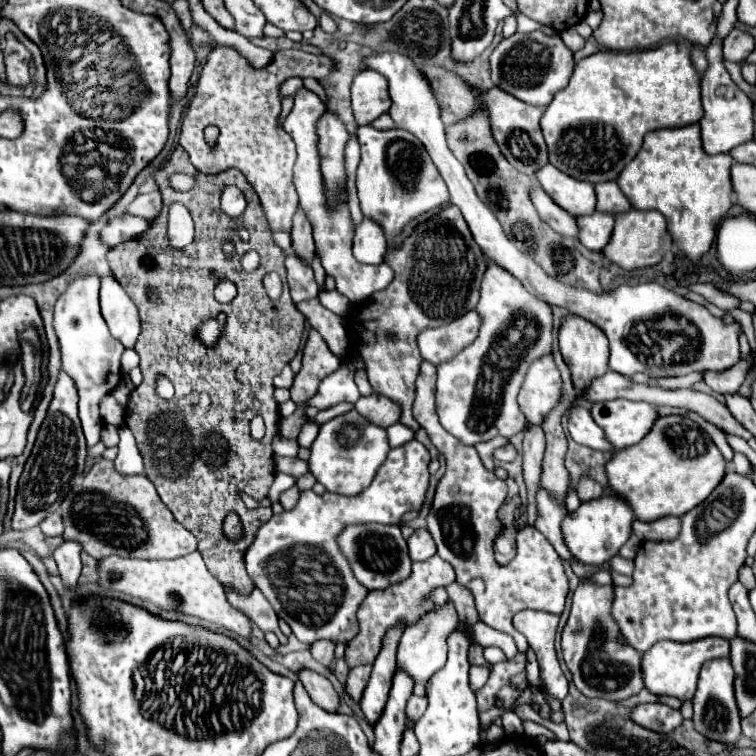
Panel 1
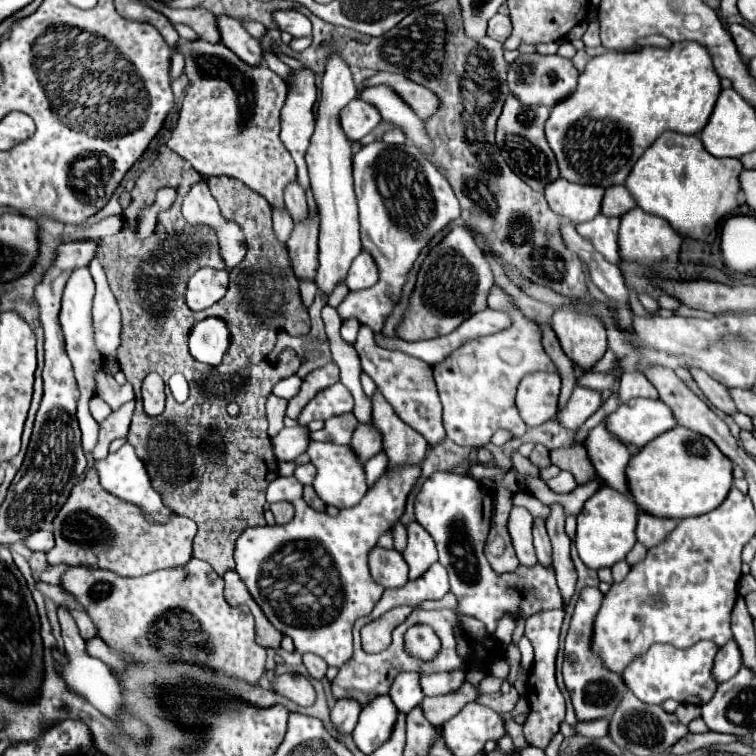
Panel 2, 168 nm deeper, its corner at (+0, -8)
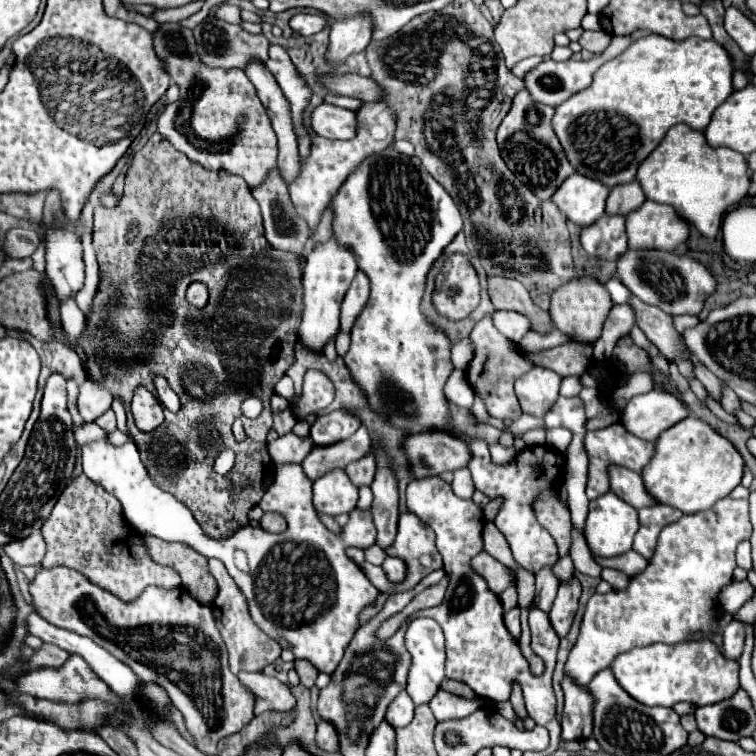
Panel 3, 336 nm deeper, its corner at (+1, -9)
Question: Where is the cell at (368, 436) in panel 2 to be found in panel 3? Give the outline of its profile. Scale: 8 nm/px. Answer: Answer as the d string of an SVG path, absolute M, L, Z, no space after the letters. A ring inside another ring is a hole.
M366 454L366 456L362 456L362 460L356 460L356 464L348 464L346 466L346 474L350 476L350 480L356 486L368 486L368 484L372 484L374 470L376 470L374 454Z

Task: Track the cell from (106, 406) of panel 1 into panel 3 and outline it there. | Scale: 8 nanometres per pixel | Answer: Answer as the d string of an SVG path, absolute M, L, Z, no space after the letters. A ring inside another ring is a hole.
M82 380L80 382L80 396L78 396L78 408L80 414L86 418L86 422L94 422L98 416L102 416L112 404L112 394L96 380Z

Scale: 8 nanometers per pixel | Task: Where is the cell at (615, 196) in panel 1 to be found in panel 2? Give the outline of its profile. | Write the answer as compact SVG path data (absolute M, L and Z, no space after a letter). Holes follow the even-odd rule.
M615 185L615 187L605 189L605 199L603 199L603 207L601 207L603 215L621 217L627 211L631 211L633 207L637 207L637 203L625 185Z

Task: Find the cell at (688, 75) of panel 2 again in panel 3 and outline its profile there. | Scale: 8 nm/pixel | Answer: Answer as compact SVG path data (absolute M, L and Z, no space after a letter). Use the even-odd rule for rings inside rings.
M650 34L650 36L644 36L636 42L632 42L622 54L618 54L616 58L608 60L606 64L602 64L596 72L594 72L594 82L584 88L582 92L576 92L572 98L568 98L564 104L556 106L556 114L552 118L552 128L570 160L570 164L576 168L578 174L582 176L588 176L592 180L600 180L602 184L606 184L608 188L616 186L616 184L624 184L624 182L632 182L634 176L636 176L636 168L640 166L640 162L660 144L660 140L664 138L664 134L668 132L668 128L676 126L676 124L688 124L692 130L704 130L710 122L710 116L712 112L728 98L728 94L732 94L734 91L732 84L733 66L729 54L718 46L718 42L714 40L702 40L702 38L688 38L688 40L682 40L682 42L674 42L670 38L664 38L664 36L658 36L658 34Z

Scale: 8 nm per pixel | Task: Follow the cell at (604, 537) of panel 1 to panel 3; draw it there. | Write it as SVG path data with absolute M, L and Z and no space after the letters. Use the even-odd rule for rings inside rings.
M608 492L590 502L590 512L584 524L584 536L590 552L600 558L616 558L632 548L634 534L638 532L638 512L624 500L620 500L614 492Z

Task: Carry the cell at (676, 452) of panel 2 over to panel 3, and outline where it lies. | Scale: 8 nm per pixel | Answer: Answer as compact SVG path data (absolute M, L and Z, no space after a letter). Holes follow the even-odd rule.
M688 416L682 422L668 428L666 432L662 432L662 436L658 436L654 460L650 460L650 464L646 464L646 468L642 470L642 480L646 490L650 490L650 494L656 498L656 502L674 506L684 514L698 514L714 506L720 498L726 498L740 484L742 470L744 470L744 460L738 454L738 450L726 438L716 434L706 422Z

